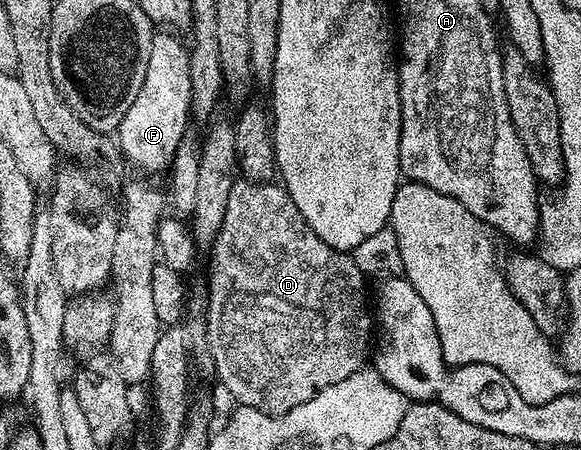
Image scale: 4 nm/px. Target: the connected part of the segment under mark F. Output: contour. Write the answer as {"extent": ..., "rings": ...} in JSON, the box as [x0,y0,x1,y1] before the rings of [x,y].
{"extent":[115,34,192,172],"rings":[[[154,34],[151,41],[151,57],[147,57],[147,77],[143,77],[143,89],[139,97],[131,101],[127,117],[123,117],[115,138],[123,152],[137,167],[145,171],[168,172],[173,166],[175,151],[185,128],[190,126],[192,105],[191,73],[189,72],[189,47],[176,39],[176,34]]]}

